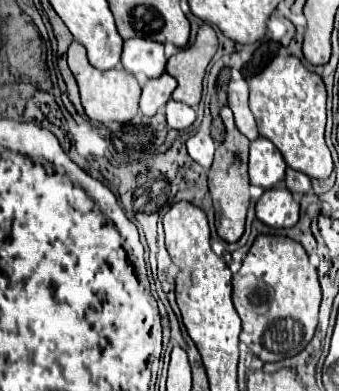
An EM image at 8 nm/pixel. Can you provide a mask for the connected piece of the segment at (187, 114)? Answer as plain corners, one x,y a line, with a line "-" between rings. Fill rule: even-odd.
173,99
167,103
167,123
171,129
183,131
195,123
195,117
197,115
195,115
193,107
189,107
185,103
177,103

